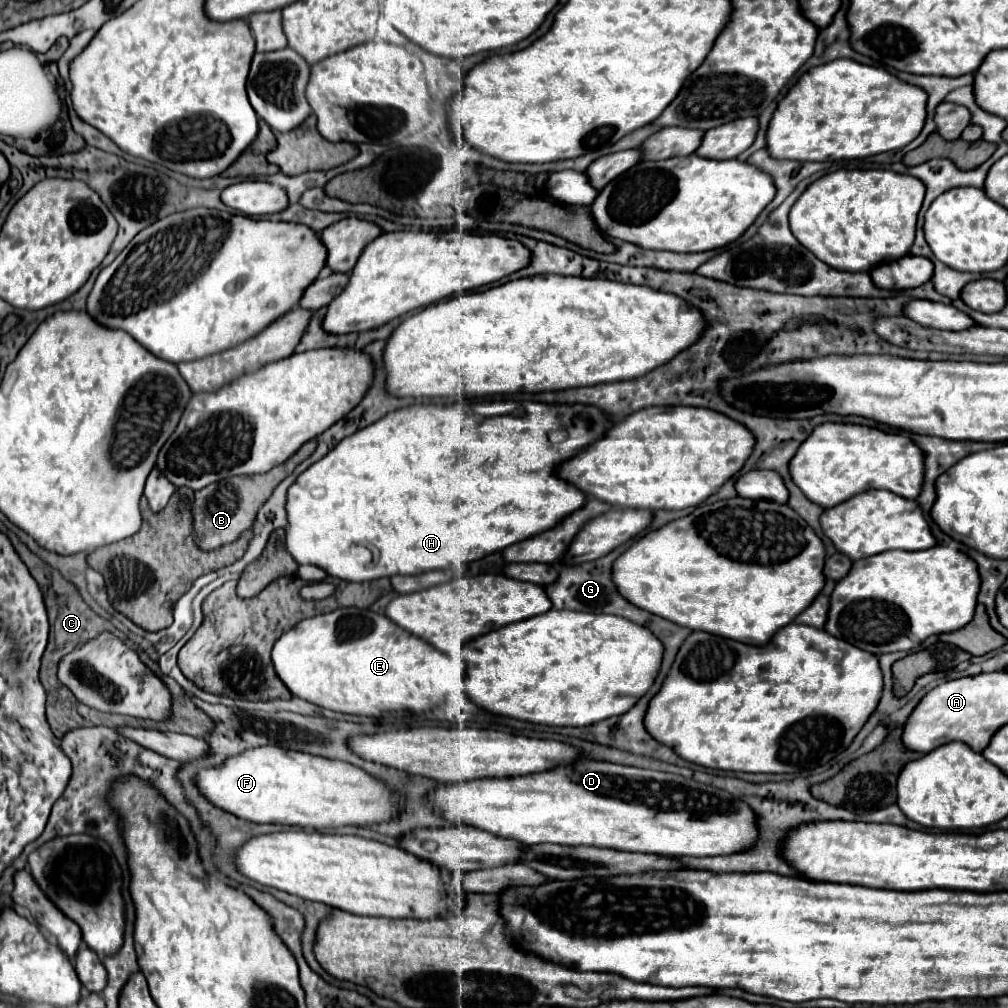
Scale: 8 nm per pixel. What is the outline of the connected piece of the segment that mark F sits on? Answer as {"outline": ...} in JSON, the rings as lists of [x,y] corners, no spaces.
{"outline":[[[274,745],[230,755],[222,765],[210,771],[198,771],[194,775],[194,785],[214,807],[252,823],[328,829],[388,821],[398,811],[392,791],[366,771],[350,763],[288,751]]]}

